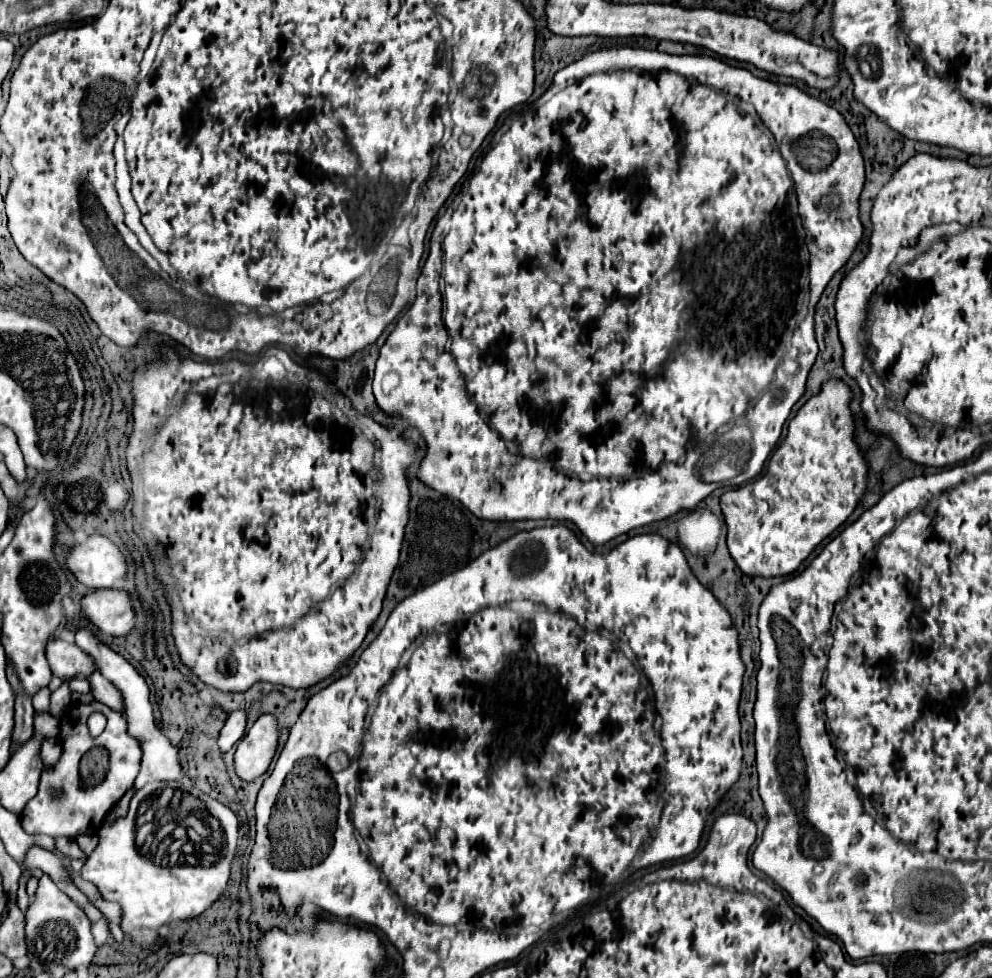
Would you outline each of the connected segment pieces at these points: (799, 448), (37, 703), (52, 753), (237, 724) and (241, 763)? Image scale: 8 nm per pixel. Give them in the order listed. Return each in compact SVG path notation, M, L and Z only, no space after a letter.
M827 381L819 395L811 397L789 423L787 437L775 447L767 461L765 473L737 489L729 489L721 497L721 509L727 523L727 547L739 569L747 575L779 577L793 573L809 553L833 533L855 509L863 491L867 465L853 441L853 417L849 411L851 391L839 381Z
M43 687L43 691L39 691L39 695L33 695L35 711L49 711L49 695L51 695L51 691L47 687Z
M43 737L41 739L41 759L43 759L45 765L57 763L59 753L61 753L61 747L53 737Z
M233 711L227 717L227 721L225 721L225 725L219 733L219 739L217 739L219 751L227 753L243 737L243 733L245 733L245 713L243 711Z
M261 715L239 741L233 757L235 773L241 781L249 783L267 773L277 749L277 739L277 719L273 715Z

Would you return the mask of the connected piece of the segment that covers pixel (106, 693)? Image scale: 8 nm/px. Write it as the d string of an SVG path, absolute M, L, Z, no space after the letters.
M93 671L89 677L89 687L91 687L91 693L93 697L99 701L99 703L105 703L109 705L111 709L115 711L123 711L123 701L121 701L121 693L99 673L99 671Z

